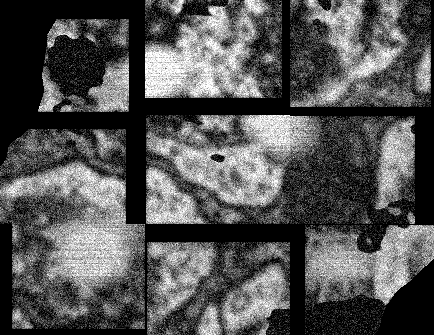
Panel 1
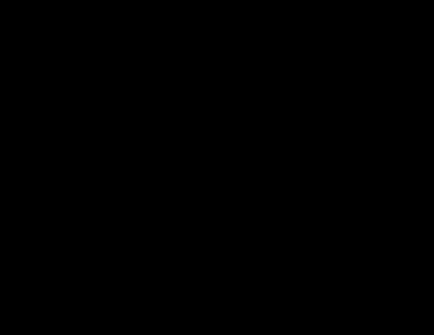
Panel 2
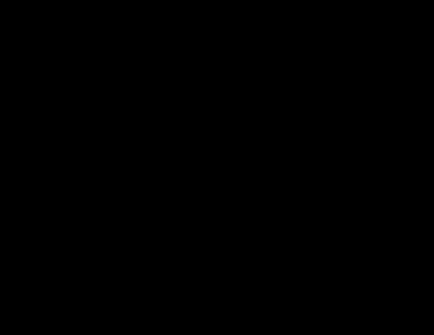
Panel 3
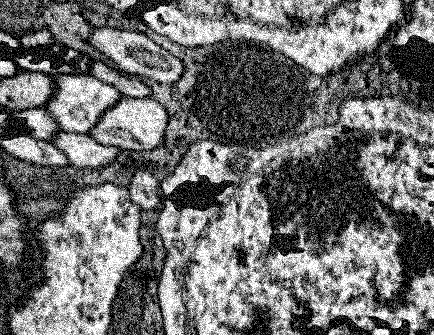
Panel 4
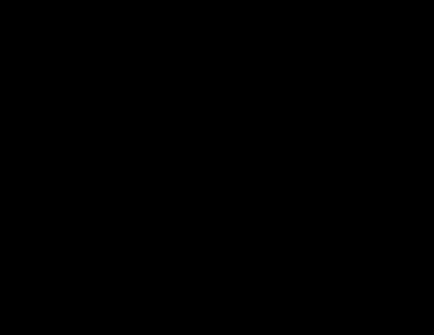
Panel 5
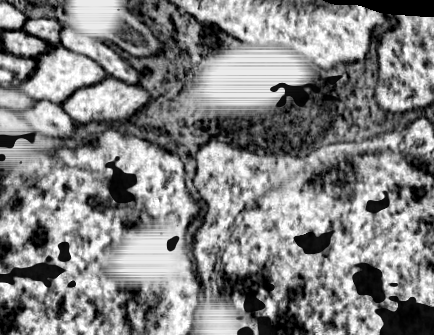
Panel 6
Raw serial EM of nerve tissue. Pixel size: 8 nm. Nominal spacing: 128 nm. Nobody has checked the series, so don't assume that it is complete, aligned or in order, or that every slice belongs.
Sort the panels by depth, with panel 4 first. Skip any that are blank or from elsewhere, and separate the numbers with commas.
4, 1, 6

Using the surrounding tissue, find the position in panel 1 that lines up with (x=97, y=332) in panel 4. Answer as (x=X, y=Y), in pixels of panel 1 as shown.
(x=41, y=198)

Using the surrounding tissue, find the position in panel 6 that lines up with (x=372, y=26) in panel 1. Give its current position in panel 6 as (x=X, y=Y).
(x=413, y=155)

